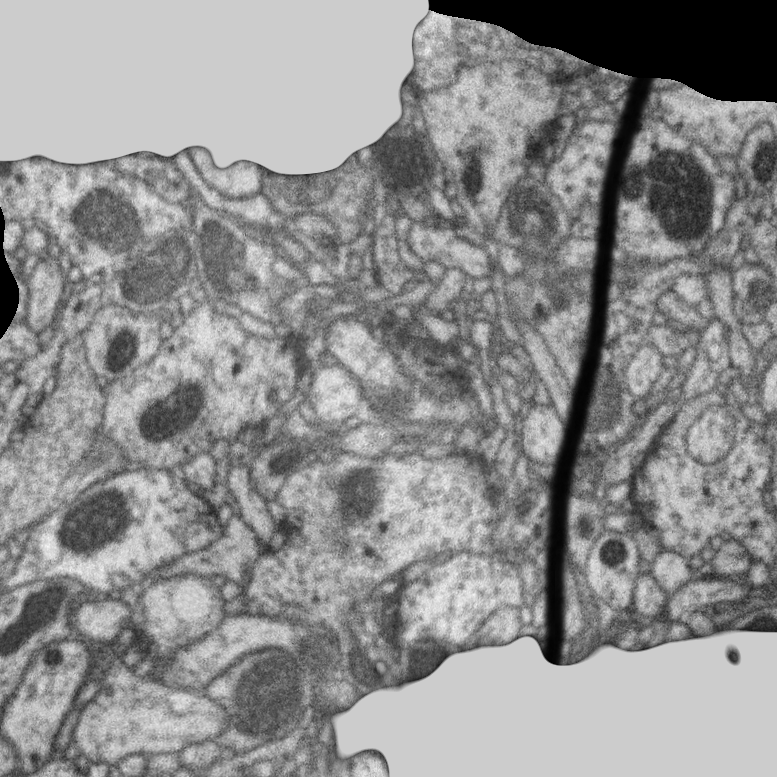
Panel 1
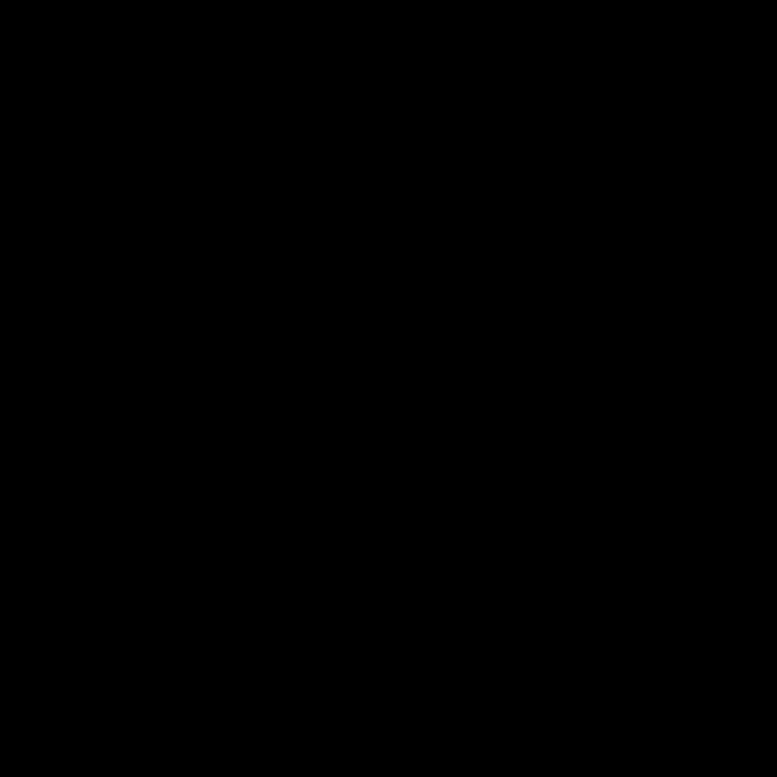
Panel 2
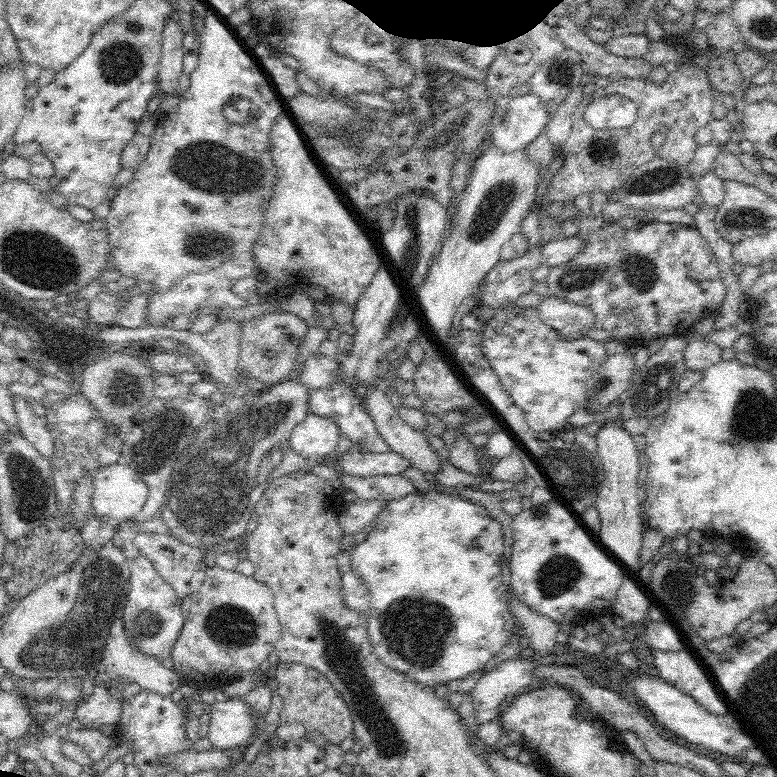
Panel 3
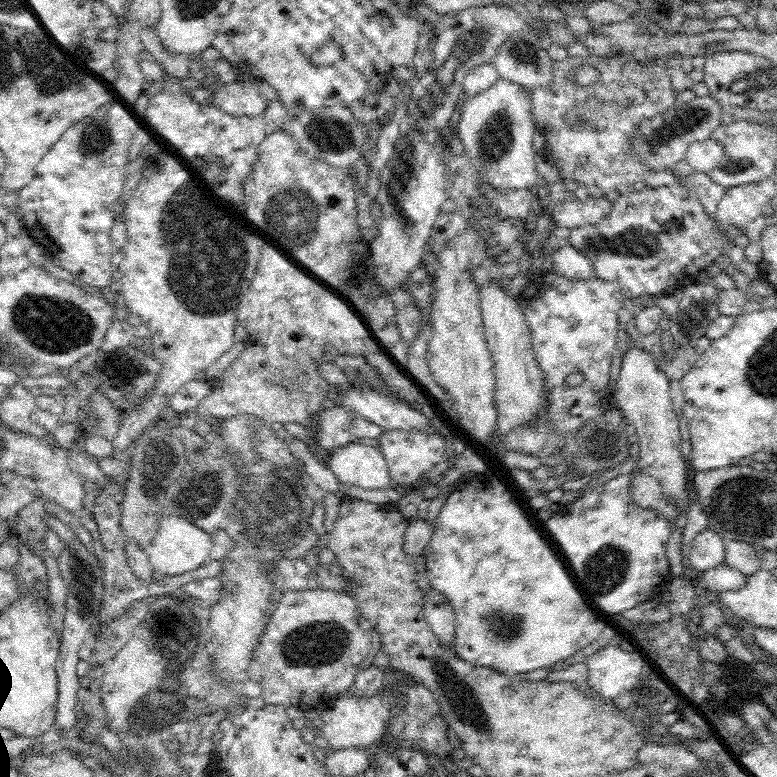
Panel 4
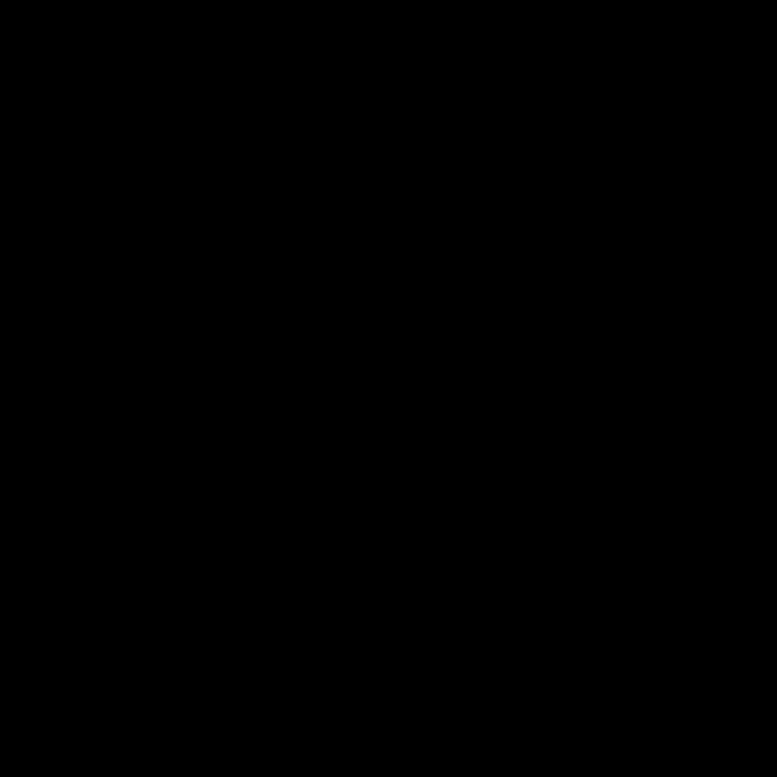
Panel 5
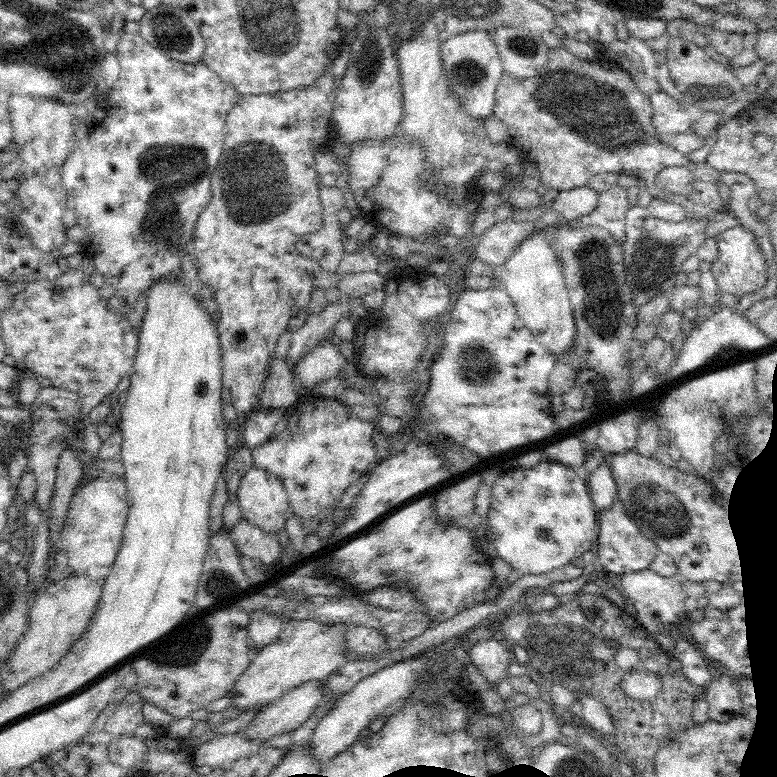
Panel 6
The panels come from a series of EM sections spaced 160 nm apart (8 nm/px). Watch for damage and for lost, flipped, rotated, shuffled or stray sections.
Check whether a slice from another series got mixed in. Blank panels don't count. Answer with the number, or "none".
none

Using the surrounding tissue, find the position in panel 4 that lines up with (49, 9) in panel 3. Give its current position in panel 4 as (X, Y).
(13, 105)

